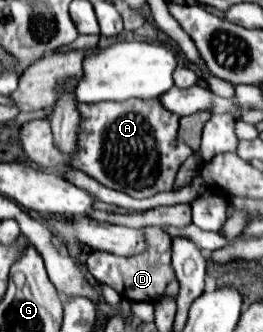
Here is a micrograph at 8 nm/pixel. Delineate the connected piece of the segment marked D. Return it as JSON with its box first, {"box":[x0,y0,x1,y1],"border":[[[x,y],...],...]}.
{"box":[87,226,175,302],"border":[[[145,226],[141,230],[149,240],[149,252],[135,258],[121,258],[113,256],[111,252],[95,250],[87,258],[87,268],[95,280],[109,284],[119,294],[123,290],[123,296],[129,298],[131,302],[157,302],[163,296],[167,284],[175,280],[175,272],[171,266],[171,236],[161,226]]]}

